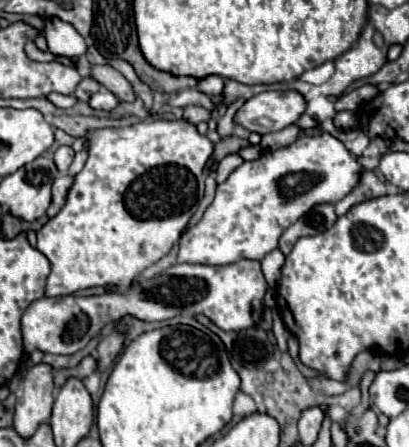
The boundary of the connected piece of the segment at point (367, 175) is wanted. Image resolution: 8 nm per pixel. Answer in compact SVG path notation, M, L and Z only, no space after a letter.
M365 169L363 173L359 173L359 183L357 183L357 187L355 187L347 197L343 197L343 199L335 205L335 213L341 217L341 215L345 215L355 203L361 203L361 201L367 201L367 199L373 199L373 197L387 195L389 191L391 191L391 187L389 187L381 177L377 177L375 171Z

